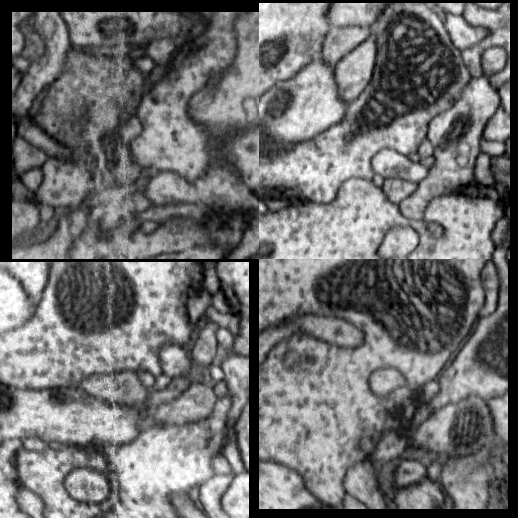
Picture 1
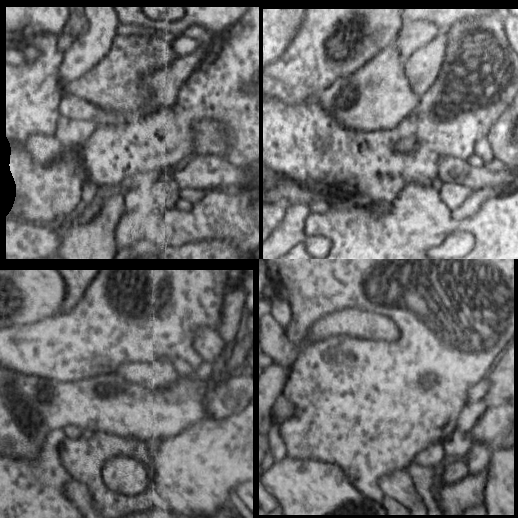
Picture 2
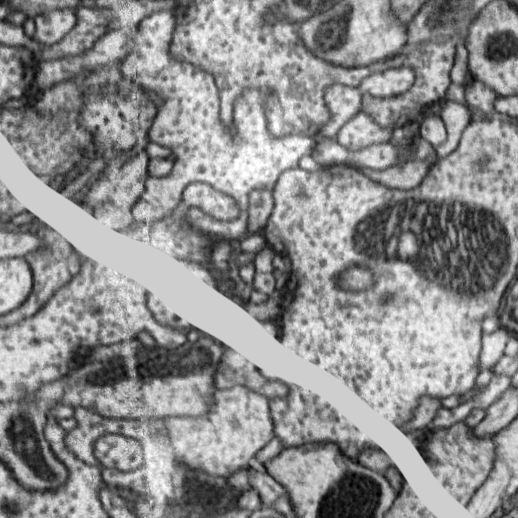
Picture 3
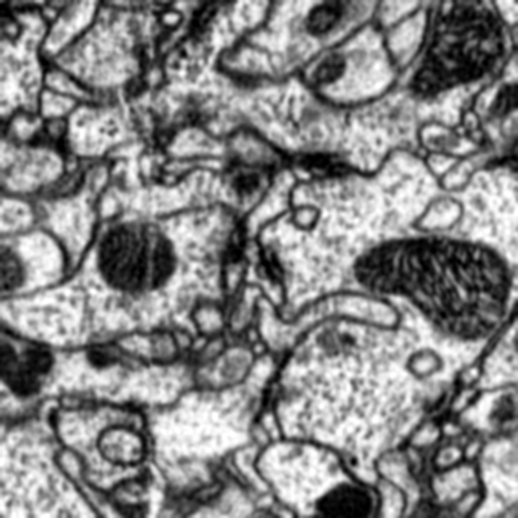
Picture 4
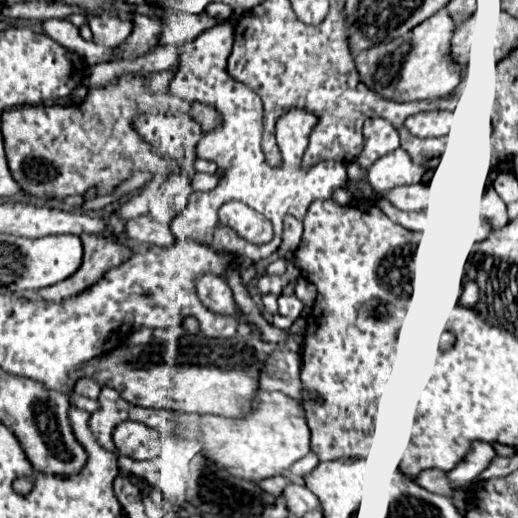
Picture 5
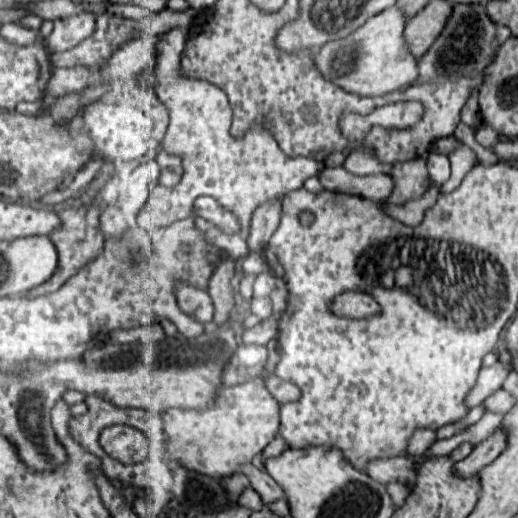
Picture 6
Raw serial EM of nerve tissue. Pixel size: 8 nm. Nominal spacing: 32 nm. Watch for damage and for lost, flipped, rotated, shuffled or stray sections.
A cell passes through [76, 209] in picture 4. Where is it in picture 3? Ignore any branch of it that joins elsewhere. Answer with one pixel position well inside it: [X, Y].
[57, 268]

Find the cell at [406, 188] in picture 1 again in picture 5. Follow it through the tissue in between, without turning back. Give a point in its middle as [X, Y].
[507, 186]

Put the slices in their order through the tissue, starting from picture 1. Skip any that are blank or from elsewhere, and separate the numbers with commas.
1, 4, 2, 6, 3, 5

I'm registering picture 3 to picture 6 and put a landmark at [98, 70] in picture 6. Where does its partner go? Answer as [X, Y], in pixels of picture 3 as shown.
[83, 62]

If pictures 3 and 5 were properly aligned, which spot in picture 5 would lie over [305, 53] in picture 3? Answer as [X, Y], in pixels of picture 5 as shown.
[356, 84]

